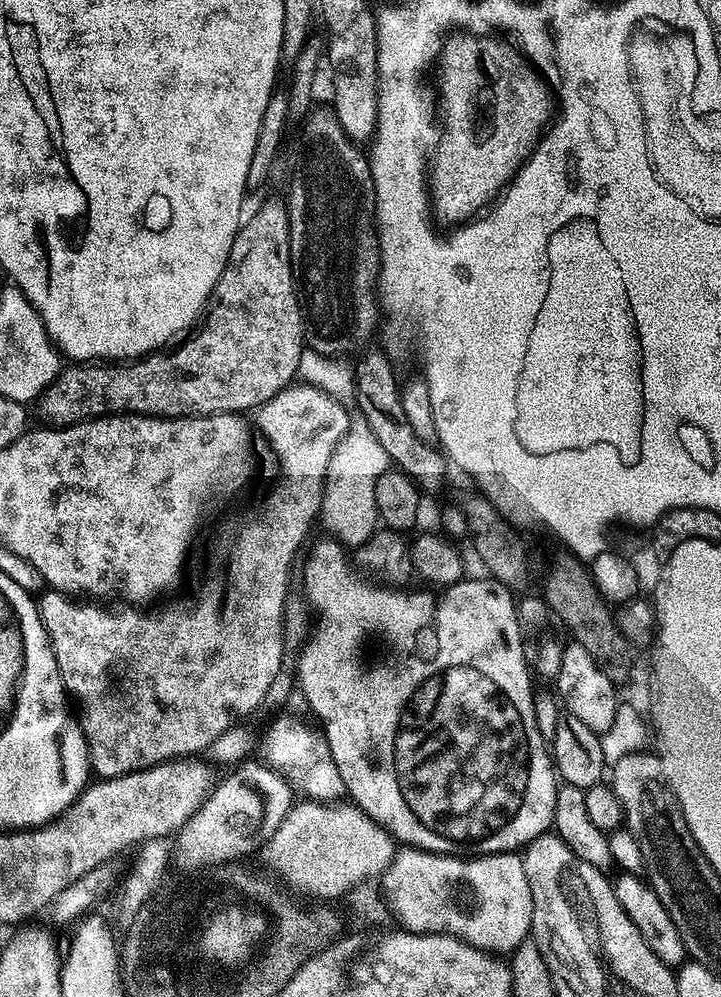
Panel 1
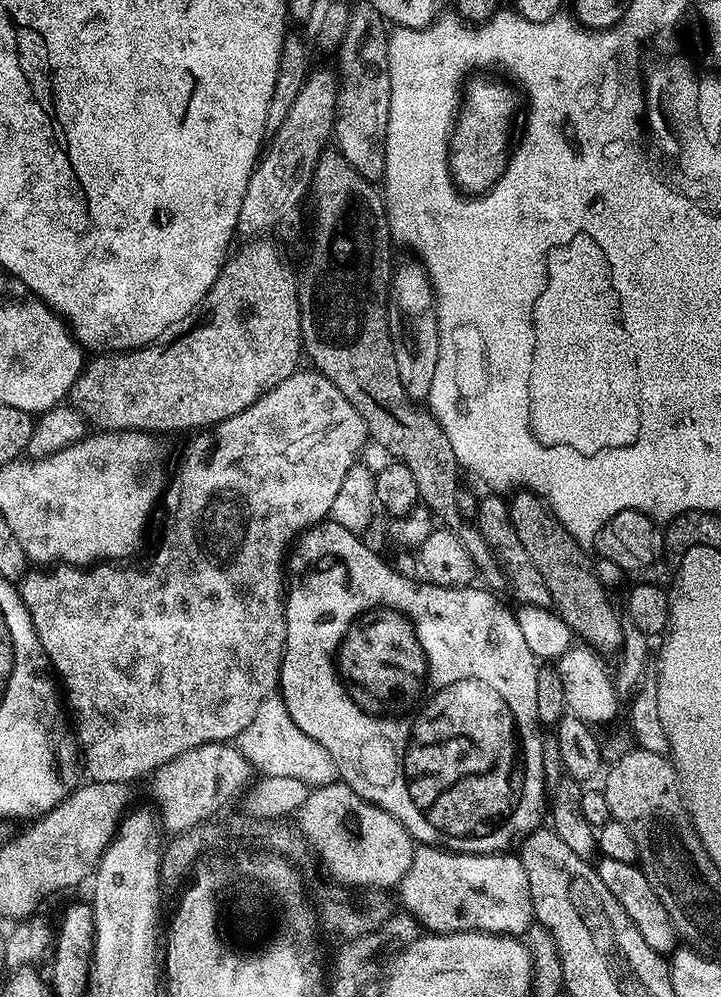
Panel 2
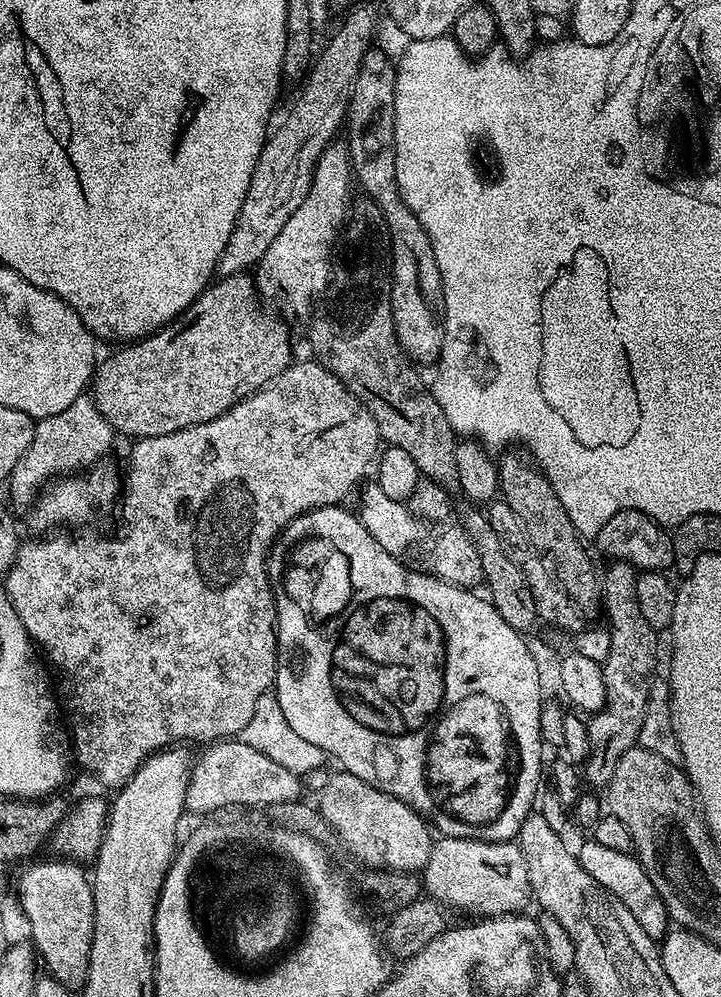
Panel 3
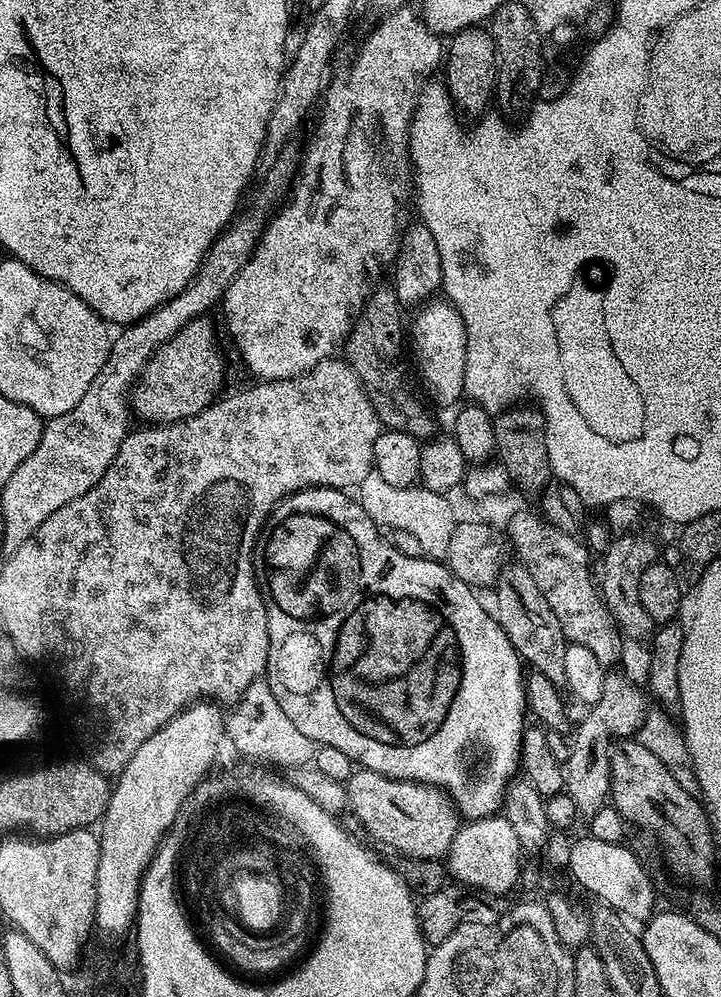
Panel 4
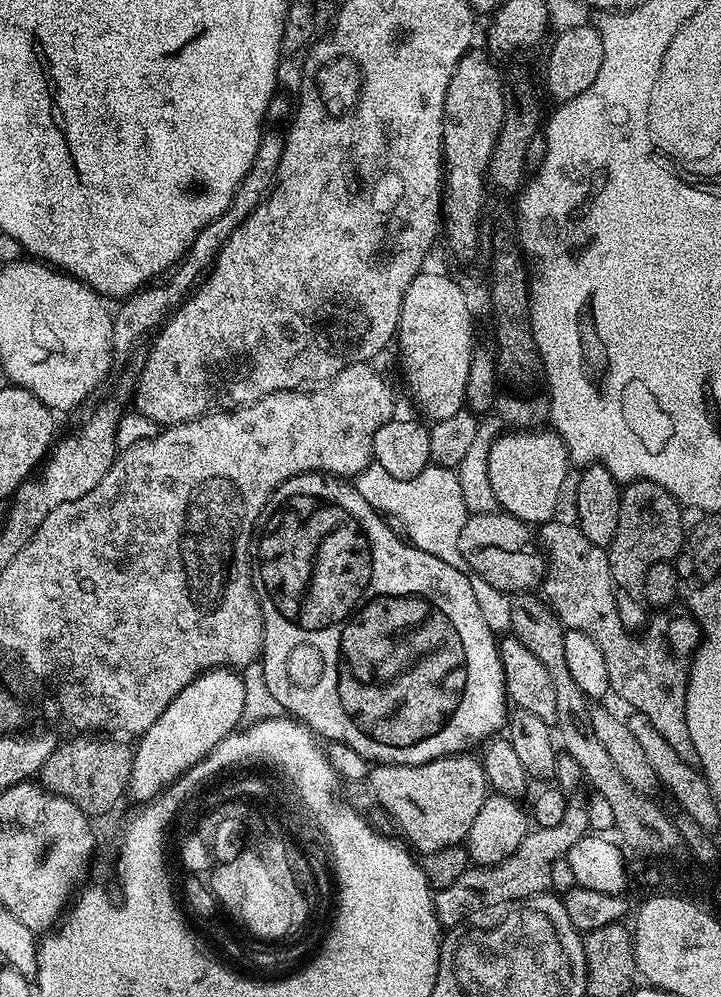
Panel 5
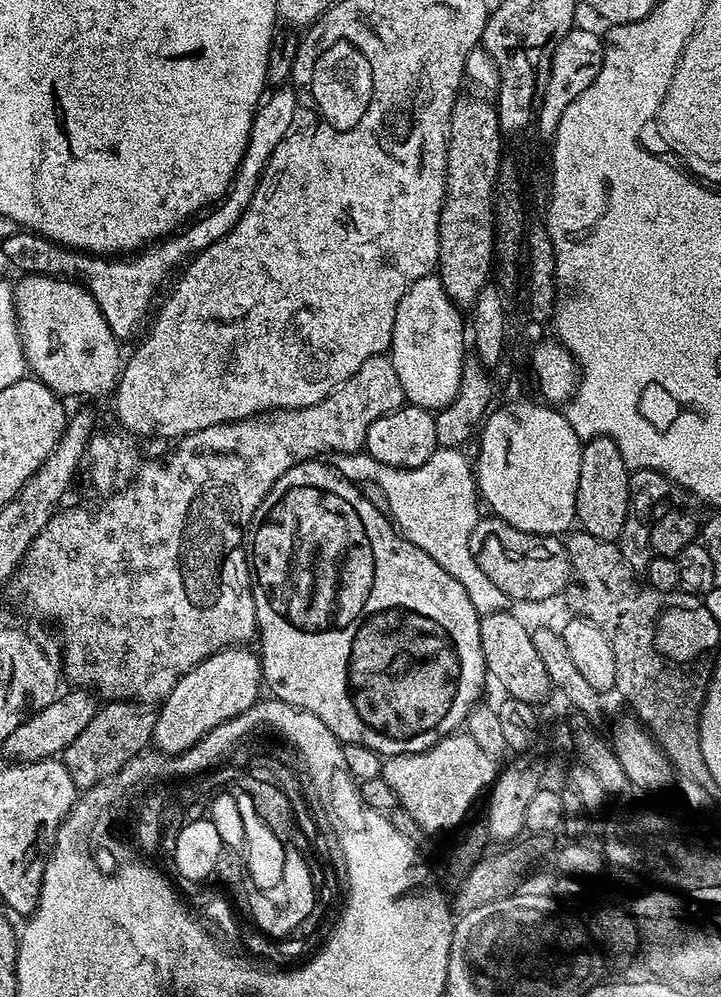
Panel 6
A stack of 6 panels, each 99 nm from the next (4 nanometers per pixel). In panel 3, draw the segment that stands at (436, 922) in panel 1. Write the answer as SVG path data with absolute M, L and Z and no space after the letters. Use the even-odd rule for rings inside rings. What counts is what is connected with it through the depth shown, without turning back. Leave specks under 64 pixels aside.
M440 836L433 843L430 858L422 869L422 888L445 909L453 913L469 912L472 918L520 914L530 904L526 862L516 842L486 842Z

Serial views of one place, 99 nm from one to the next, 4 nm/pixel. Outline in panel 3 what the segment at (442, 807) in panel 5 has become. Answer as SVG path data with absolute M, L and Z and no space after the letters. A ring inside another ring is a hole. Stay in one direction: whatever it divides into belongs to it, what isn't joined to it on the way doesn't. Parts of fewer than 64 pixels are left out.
M343 770L332 772L330 786L318 793L318 800L319 812L336 832L336 839L348 841L348 847L364 860L408 868L415 873L426 866L434 843L434 832L428 821L406 802Z

